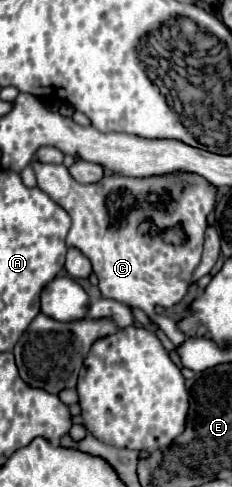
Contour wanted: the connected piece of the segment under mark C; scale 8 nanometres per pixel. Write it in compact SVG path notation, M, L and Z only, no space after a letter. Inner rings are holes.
M32 159L32 167L38 187L72 217L66 245L80 249L90 259L102 297L142 309L146 315L152 315L153 322L161 324L157 326L175 346L183 343L185 336L178 331L177 324L163 322L174 321L174 318L158 315L154 307L172 307L186 295L192 271L200 263L204 231L208 225L208 213L214 207L216 187L192 173L172 173L146 179L106 175L100 183L82 185L72 179L64 165L44 165ZM146 217L154 219L158 227L174 227L182 221L188 243L168 245L150 235L138 235L138 223Z

